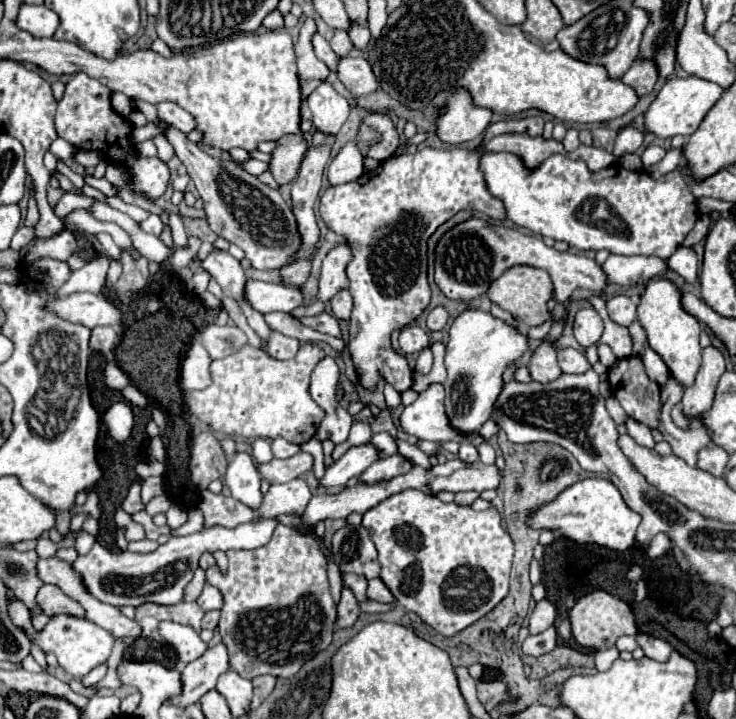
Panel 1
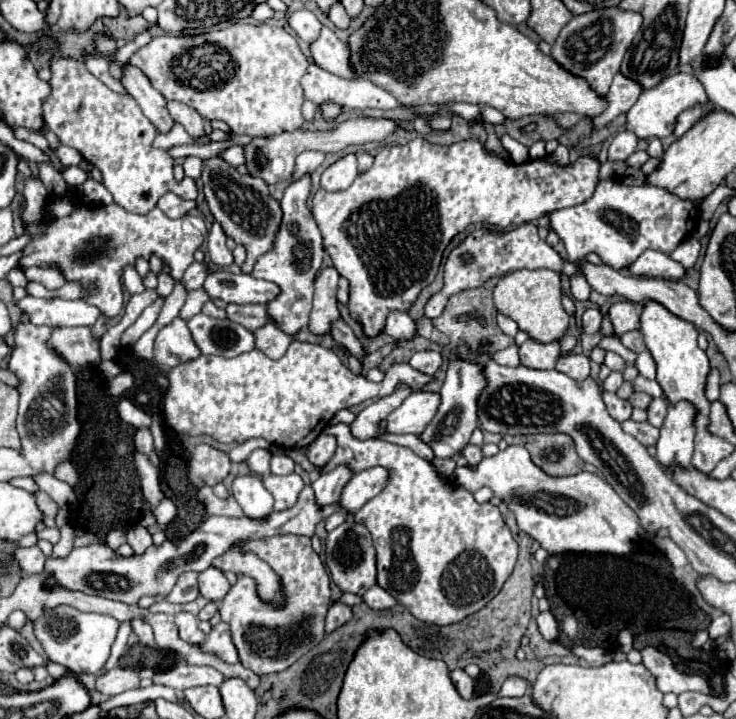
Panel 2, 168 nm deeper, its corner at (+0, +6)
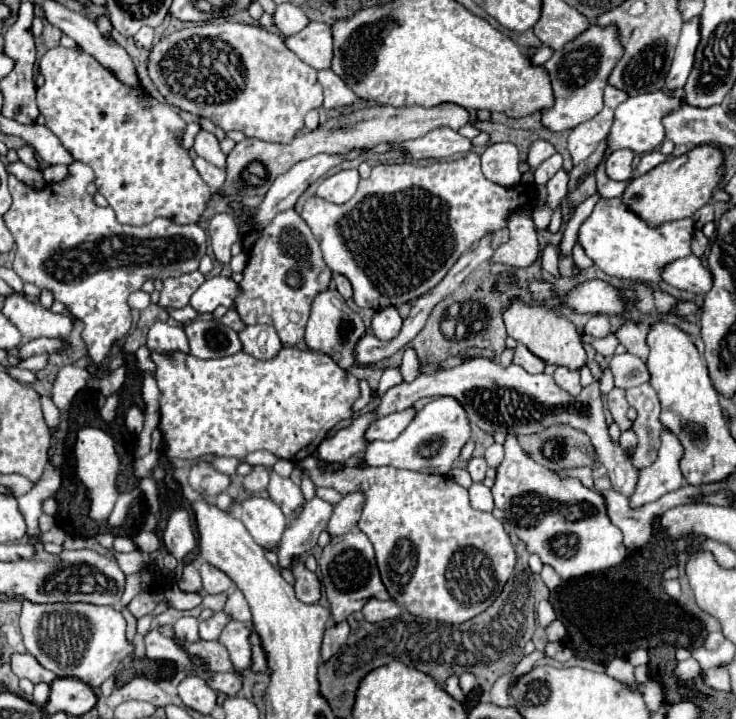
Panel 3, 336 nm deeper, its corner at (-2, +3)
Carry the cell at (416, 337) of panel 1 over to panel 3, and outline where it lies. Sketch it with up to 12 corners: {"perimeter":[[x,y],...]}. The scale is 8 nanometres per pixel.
{"perimeter":[[396,307],[374,315],[378,339],[388,341],[400,333],[402,317]]}

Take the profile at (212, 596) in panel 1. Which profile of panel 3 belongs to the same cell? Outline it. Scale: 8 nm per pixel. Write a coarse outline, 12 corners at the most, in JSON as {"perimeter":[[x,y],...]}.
{"perimeter":[[204,563],[200,567],[202,591],[228,593],[234,585],[224,571]]}

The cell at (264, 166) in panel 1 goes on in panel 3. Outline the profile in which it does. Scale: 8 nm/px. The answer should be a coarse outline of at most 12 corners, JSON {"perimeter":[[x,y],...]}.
{"perimeter":[[200,129],[194,151],[212,165],[226,167],[218,139]]}

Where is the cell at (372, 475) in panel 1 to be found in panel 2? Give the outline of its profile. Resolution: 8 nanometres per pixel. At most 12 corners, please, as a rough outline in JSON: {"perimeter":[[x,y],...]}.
{"perimeter":[[382,466],[354,474],[338,506],[356,514],[386,486]]}

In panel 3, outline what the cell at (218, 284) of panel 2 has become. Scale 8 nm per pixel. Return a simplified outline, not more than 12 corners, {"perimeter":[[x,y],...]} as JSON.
{"perimeter":[[230,277],[206,279],[192,295],[198,313],[232,307],[240,285]]}

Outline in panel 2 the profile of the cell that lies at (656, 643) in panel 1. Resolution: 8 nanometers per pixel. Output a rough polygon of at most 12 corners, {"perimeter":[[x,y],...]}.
{"perimeter":[[658,648],[642,650],[642,664],[666,692],[710,692],[706,678],[680,674]]}

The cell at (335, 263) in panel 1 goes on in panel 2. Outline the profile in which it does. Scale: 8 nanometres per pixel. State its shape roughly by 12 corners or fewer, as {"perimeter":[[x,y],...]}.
{"perimeter":[[336,268],[316,278],[310,332],[330,334],[340,318]]}

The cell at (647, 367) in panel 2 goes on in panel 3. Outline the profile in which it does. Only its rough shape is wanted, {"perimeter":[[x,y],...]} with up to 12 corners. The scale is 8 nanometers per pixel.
{"perimeter":[[632,353],[614,355],[616,387],[630,389],[650,379],[646,363]]}

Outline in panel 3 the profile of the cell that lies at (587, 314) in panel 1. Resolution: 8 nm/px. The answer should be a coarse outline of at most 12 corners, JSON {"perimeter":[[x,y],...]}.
{"perimeter":[[592,315],[584,331],[592,337],[606,337],[610,323],[606,315]]}

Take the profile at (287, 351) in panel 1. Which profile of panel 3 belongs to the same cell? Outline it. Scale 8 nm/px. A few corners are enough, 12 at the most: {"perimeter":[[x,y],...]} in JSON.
{"perimeter":[[272,325],[240,331],[244,353],[274,359],[282,341]]}

